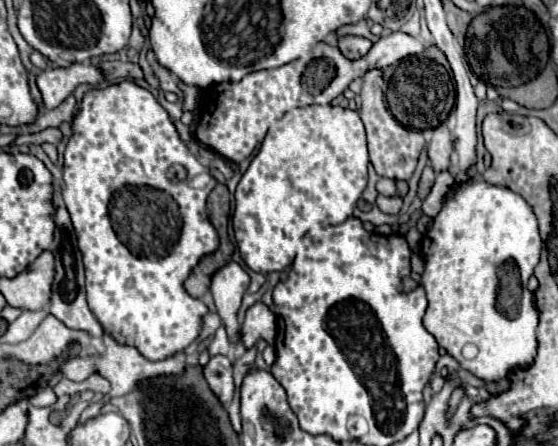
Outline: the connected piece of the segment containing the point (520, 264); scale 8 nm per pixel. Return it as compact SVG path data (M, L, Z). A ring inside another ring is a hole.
M482 179L456 185L444 201L442 211L434 217L434 225L422 237L426 267L420 283L428 295L424 327L466 371L486 383L504 379L512 369L530 367L534 363L538 351L538 309L534 293L526 289L526 283L540 261L540 249L542 239L532 207L518 193L506 187L488 185ZM468 343L478 347L478 355L472 361L462 361L462 347Z

